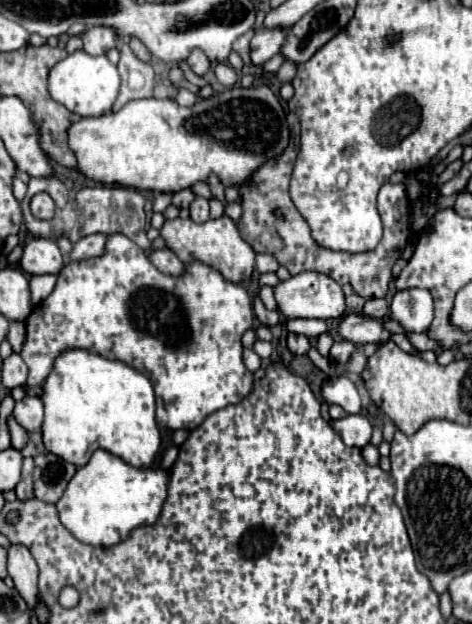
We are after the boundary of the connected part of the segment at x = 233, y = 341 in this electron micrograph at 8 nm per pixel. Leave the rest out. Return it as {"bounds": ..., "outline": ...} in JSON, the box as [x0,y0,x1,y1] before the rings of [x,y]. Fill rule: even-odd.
{"bounds":[21,235,255,429],"outline":[[[109,235],[107,237],[107,243],[105,243],[105,253],[99,255],[99,257],[91,257],[91,259],[85,259],[85,261],[71,261],[63,267],[63,271],[59,273],[59,281],[57,281],[57,287],[53,289],[53,293],[41,301],[35,311],[31,311],[31,315],[27,317],[25,325],[27,325],[27,339],[25,339],[25,345],[23,345],[23,351],[21,351],[21,357],[23,361],[27,363],[29,367],[29,379],[27,379],[27,385],[41,385],[43,379],[49,375],[51,367],[53,367],[53,359],[55,355],[59,355],[63,349],[73,349],[73,347],[79,347],[79,349],[87,349],[87,351],[95,351],[97,355],[103,355],[107,359],[117,359],[117,361],[123,361],[127,363],[129,367],[145,373],[145,375],[151,375],[153,377],[153,387],[155,387],[155,397],[157,397],[157,405],[159,405],[159,411],[157,411],[157,423],[159,427],[167,427],[167,429],[195,429],[199,427],[199,423],[203,423],[203,419],[227,405],[237,405],[241,403],[245,397],[249,397],[253,393],[253,387],[255,387],[255,381],[253,381],[253,373],[245,367],[243,363],[243,345],[241,345],[241,335],[253,327],[253,301],[251,297],[247,295],[247,291],[241,287],[241,285],[235,285],[231,281],[227,281],[215,267],[209,267],[201,261],[191,261],[191,263],[185,263],[185,273],[175,277],[175,275],[165,275],[161,271],[157,271],[151,261],[145,257],[145,251],[141,247],[137,247],[135,243],[131,243],[131,239],[127,239],[125,235]]]}

